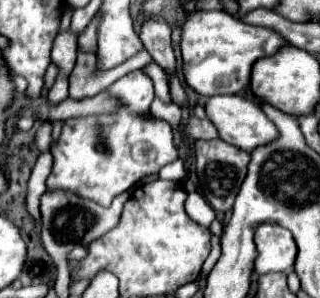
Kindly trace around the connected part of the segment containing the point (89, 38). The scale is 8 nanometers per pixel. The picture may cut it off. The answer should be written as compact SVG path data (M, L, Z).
M93 17L93 21L91 21L91 25L83 31L83 35L79 35L79 47L83 49L83 51L95 51L95 47L97 47L97 23L99 23L99 19L97 17Z

